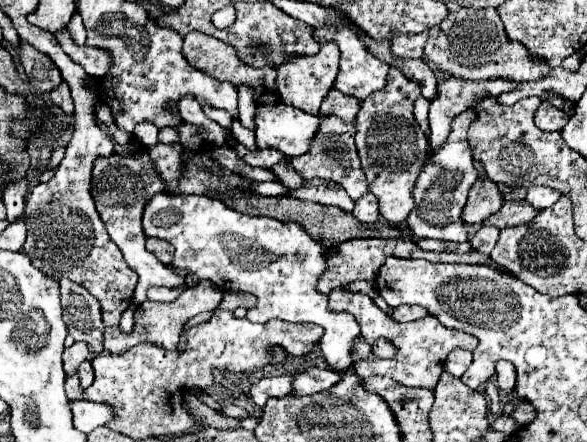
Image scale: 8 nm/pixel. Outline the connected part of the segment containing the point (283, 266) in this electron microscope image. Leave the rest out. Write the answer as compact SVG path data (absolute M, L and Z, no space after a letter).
M159 192L153 196L143 212L143 232L145 236L159 236L175 246L175 256L171 266L181 272L189 272L199 280L209 280L221 290L241 290L251 292L259 302L249 310L251 322L267 322L273 318L285 322L310 322L323 326L323 358L335 370L347 370L351 366L350 353L353 339L360 334L359 324L349 312L333 312L329 308L327 294L317 292L317 282L327 270L327 246L313 238L297 222L279 222L275 218L261 218L235 212L221 200L195 196L195 194L167 194Z

